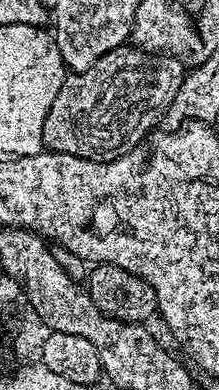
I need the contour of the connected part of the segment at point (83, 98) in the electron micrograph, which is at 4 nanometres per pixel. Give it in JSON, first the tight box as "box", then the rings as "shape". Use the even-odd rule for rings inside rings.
{"box":[44,44,185,162],"shape":[[[124,44],[101,56],[93,68],[85,68],[80,74],[68,73],[61,84],[61,92],[57,92],[57,100],[53,100],[53,108],[49,108],[49,116],[45,116],[44,147],[52,154],[81,156],[98,162],[112,162],[132,153],[138,147],[135,145],[151,129],[156,129],[163,114],[173,104],[185,77],[184,63],[179,61],[178,57],[169,54],[147,54]]]}

